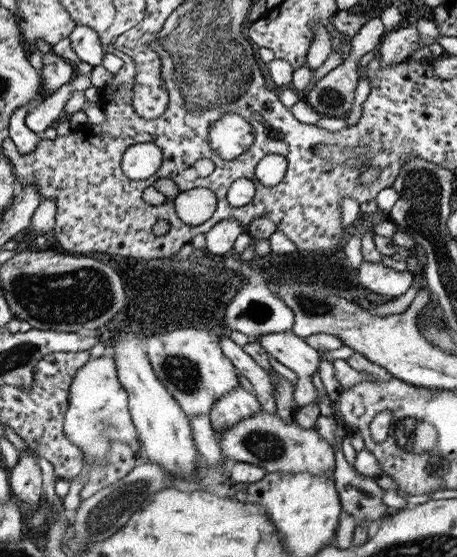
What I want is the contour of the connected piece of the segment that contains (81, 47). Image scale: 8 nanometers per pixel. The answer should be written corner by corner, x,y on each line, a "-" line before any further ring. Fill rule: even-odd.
75,25
67,38
70,40
70,48
80,61
91,65
92,68
100,65
105,54
102,52
100,40
92,28

